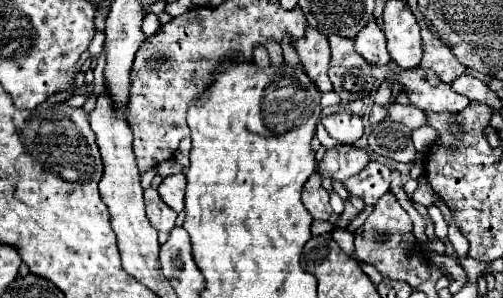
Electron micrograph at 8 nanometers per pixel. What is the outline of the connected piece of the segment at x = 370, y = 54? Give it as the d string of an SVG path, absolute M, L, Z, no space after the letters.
M371 20L355 38L355 50L369 62L369 64L389 64L389 52L385 48L385 34Z

